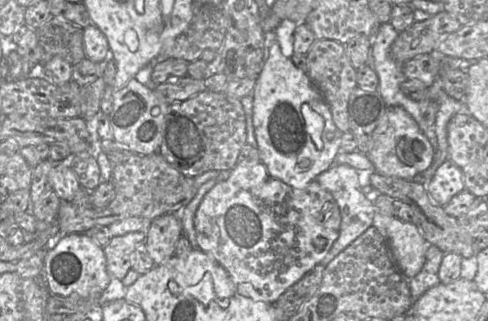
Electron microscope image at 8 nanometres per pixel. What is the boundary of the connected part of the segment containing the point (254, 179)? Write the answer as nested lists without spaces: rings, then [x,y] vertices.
[[[238,160],[235,167],[230,171],[229,177],[225,180],[217,181],[205,194],[198,206],[195,216],[198,248],[211,255],[226,270],[233,285],[250,283],[260,293],[262,299],[271,304],[274,304],[288,288],[298,282],[306,273],[323,261],[339,236],[340,225],[341,214],[336,201],[328,191],[319,185],[317,180],[313,180],[305,188],[293,188],[281,180],[272,177],[261,160]]]

